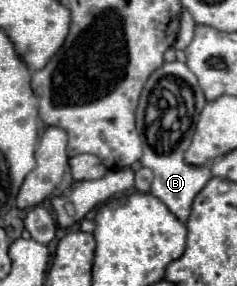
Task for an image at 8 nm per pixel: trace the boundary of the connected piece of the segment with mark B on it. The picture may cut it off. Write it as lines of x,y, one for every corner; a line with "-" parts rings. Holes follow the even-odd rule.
176,60
176,62
162,64
162,68
158,68
148,78
148,82
146,82
144,90
142,90
142,96
140,96
138,110
136,110
136,128
140,132
142,148
144,148
144,154
142,154
140,162
142,162
142,166
146,166
146,168
150,168
154,172
150,194
160,198
170,208
170,212
184,224
186,224
186,216
190,216
190,204
194,202
194,196
212,178
208,166
188,166
184,162
184,152
188,150
190,140
192,140
192,128
194,128
194,124
196,124
196,120
198,120
204,106
206,106
206,98
204,98
200,86
198,86
196,76
188,70
186,64
-
156,86
160,86
164,90
170,90
176,96
176,100
178,100
176,118
174,120
164,120
162,118
162,120
156,120
154,124
146,124
144,112
148,108
148,100
150,100

